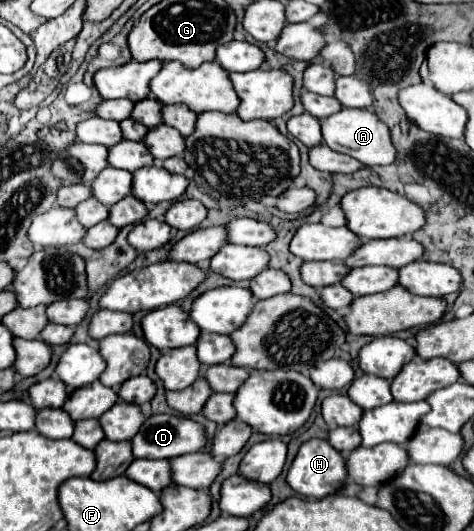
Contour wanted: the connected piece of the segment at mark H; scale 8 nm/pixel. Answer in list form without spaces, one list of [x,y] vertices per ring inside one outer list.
[[[311,438],[301,444],[297,456],[293,458],[289,470],[287,470],[287,484],[299,492],[305,498],[325,498],[329,494],[335,494],[347,480],[345,470],[345,458],[341,452],[337,452],[327,440]]]

